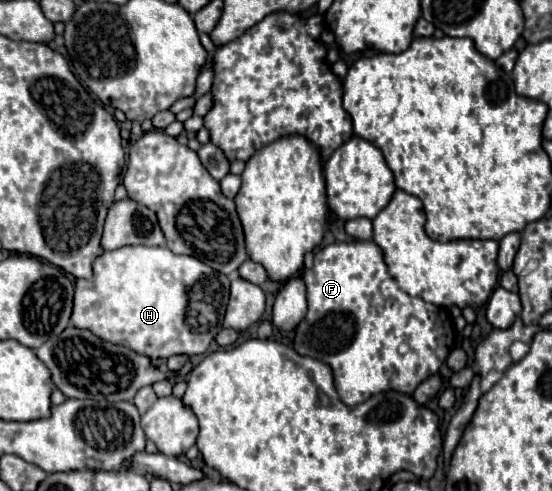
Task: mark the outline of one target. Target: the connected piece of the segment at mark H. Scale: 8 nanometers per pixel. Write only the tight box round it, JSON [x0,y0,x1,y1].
[72,246,230,360]

